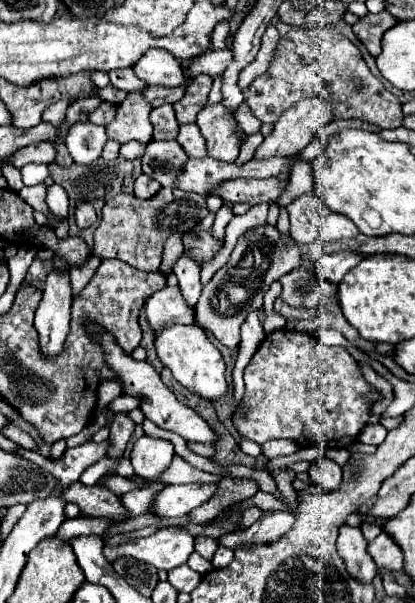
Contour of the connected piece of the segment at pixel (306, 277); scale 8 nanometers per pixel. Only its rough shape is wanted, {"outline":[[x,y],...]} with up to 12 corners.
{"outline":[[299,267],[279,279],[281,299],[291,307],[307,305],[315,287],[313,269]]}

